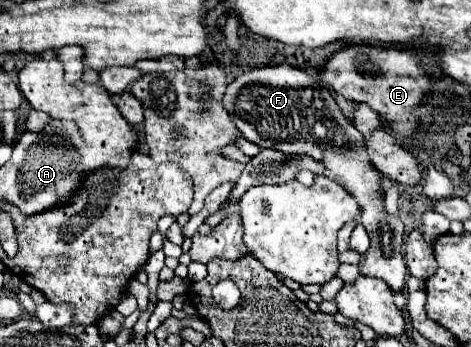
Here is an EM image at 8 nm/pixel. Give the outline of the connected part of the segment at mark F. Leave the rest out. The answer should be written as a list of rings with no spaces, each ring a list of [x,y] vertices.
[[[283,63],[277,67],[253,69],[239,75],[233,83],[227,85],[225,109],[247,141],[259,147],[283,151],[287,155],[309,155],[331,171],[331,175],[345,187],[345,191],[361,205],[359,221],[371,239],[371,247],[359,261],[359,271],[367,277],[383,279],[393,289],[393,293],[403,293],[407,281],[407,267],[401,255],[403,221],[385,211],[381,197],[381,173],[373,167],[367,155],[365,137],[341,113],[327,89],[327,85],[309,75],[301,79],[299,69],[291,69],[287,63]]]

